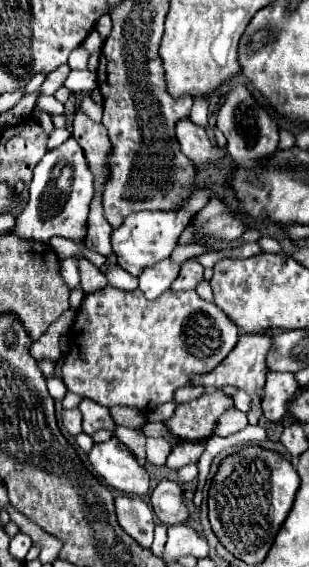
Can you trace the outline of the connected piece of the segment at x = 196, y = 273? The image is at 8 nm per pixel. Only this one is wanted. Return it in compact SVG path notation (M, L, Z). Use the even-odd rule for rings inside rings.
M188 259L188 261L182 265L182 269L180 269L180 275L178 275L178 279L174 281L172 291L196 289L196 285L202 281L202 271L204 271L204 267L202 267L198 261Z

